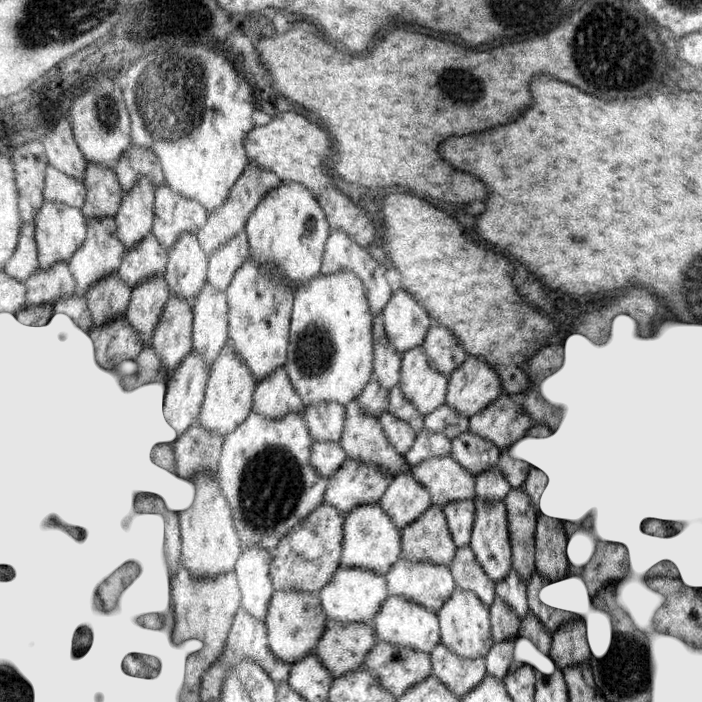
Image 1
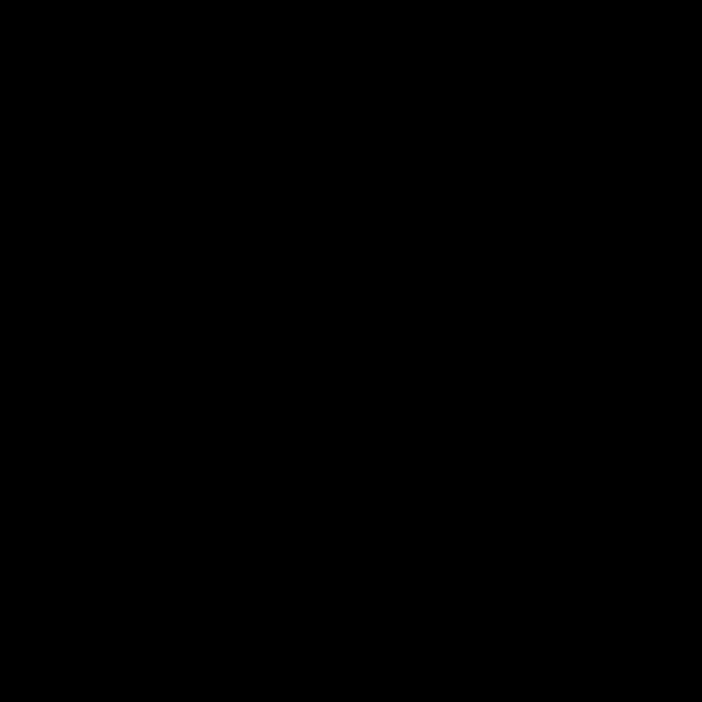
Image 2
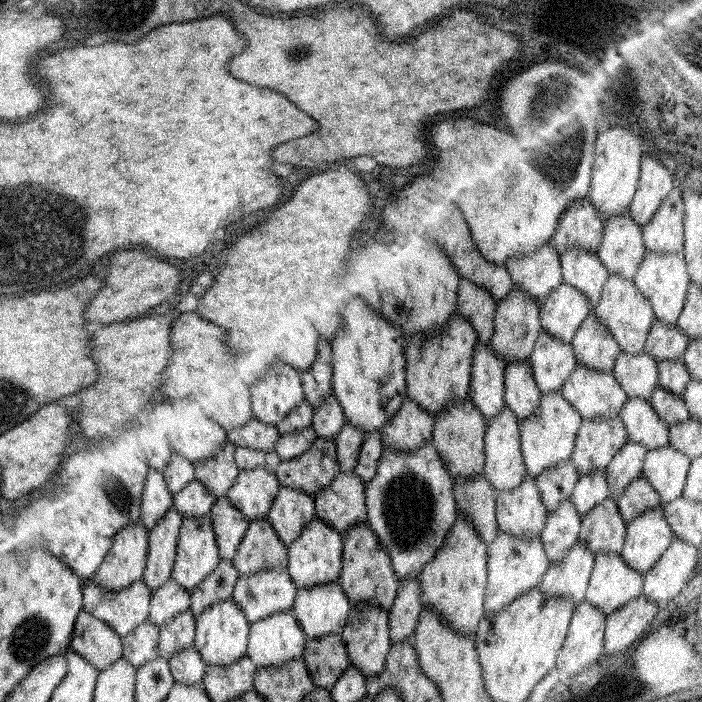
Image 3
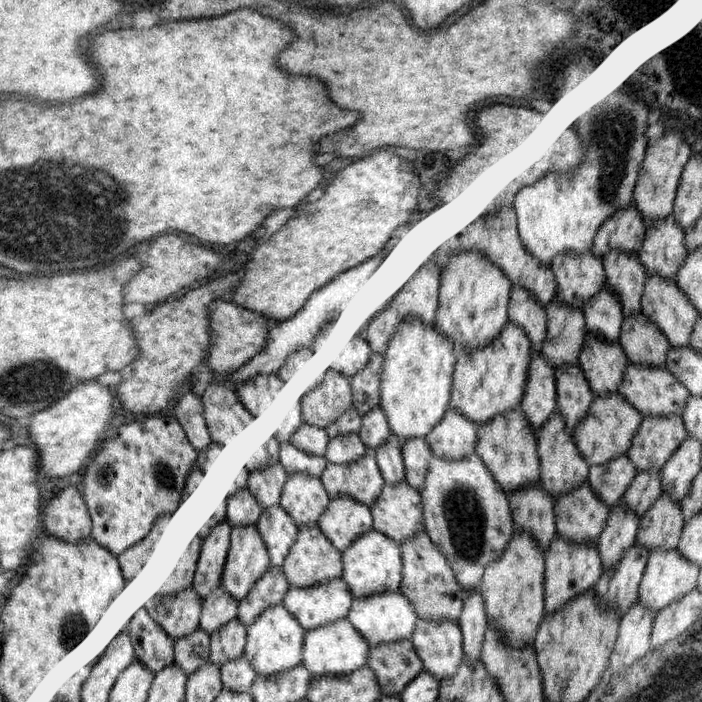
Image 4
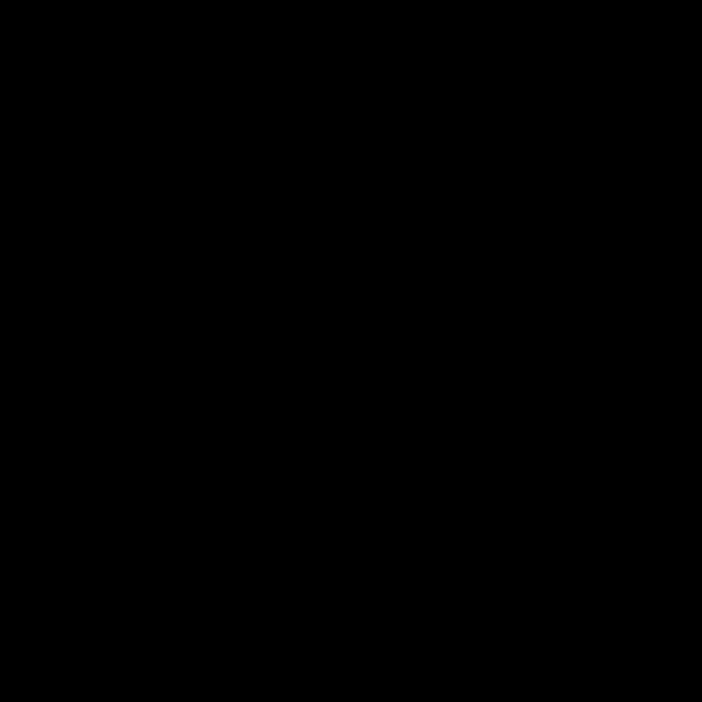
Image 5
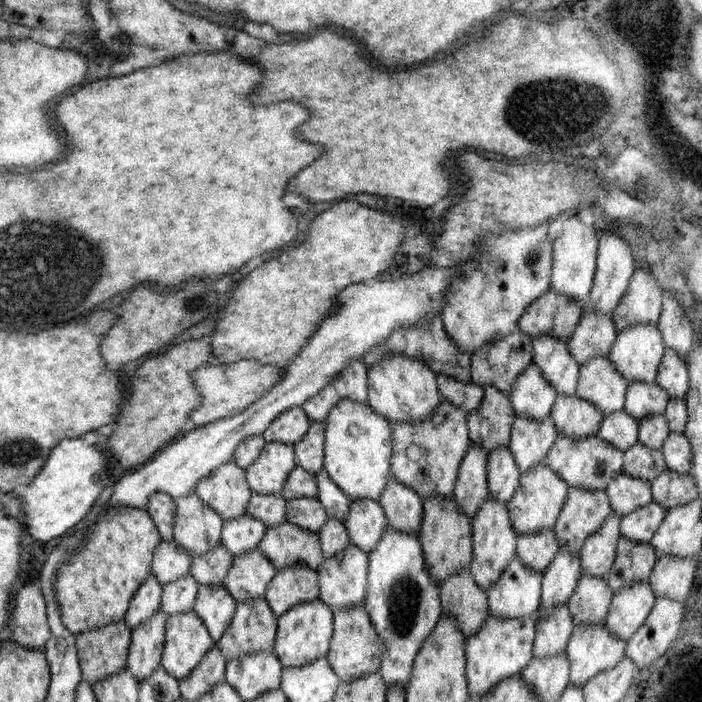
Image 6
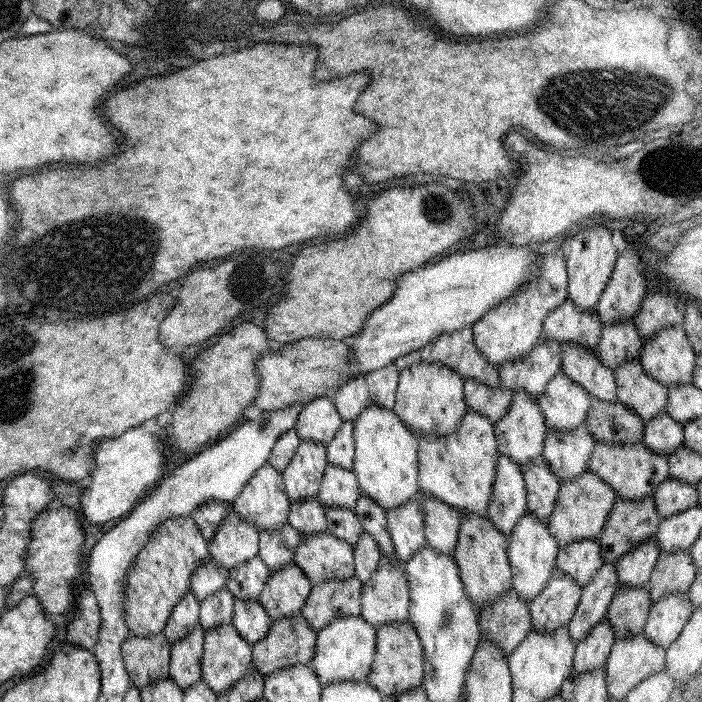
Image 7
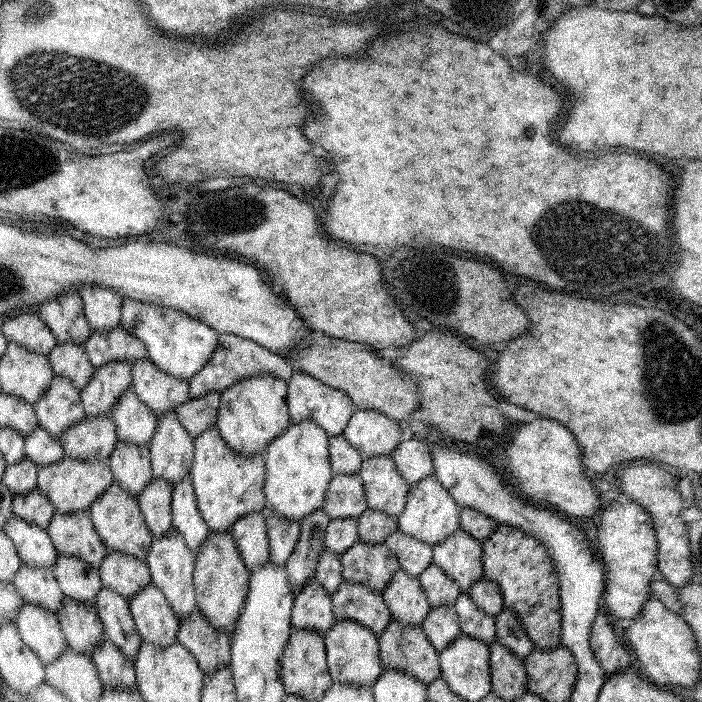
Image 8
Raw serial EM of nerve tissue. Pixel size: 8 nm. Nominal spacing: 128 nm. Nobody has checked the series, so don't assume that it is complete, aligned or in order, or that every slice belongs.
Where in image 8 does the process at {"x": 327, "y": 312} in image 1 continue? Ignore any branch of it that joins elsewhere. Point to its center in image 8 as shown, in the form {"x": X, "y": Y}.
{"x": 299, "y": 468}

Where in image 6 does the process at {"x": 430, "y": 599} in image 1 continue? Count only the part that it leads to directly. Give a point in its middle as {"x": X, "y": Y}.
{"x": 251, "y": 674}

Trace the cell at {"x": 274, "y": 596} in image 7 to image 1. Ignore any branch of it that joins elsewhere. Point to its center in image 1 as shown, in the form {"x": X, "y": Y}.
{"x": 448, "y": 480}

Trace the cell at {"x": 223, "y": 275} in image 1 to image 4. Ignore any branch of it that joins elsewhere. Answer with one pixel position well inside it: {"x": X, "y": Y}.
{"x": 522, "y": 311}

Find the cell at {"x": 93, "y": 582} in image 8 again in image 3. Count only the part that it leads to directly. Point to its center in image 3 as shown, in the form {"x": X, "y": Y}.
{"x": 625, "y": 463}

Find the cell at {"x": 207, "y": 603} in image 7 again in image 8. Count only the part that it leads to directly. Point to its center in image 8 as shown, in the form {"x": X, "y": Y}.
{"x": 474, "y": 622}

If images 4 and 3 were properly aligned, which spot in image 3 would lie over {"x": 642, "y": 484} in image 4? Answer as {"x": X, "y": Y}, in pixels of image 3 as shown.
{"x": 583, "y": 507}

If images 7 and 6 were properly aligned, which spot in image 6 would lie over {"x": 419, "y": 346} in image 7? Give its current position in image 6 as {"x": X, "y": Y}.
{"x": 391, "y": 358}

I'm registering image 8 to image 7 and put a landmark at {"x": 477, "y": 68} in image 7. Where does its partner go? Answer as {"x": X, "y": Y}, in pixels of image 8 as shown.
{"x": 221, "y": 75}

